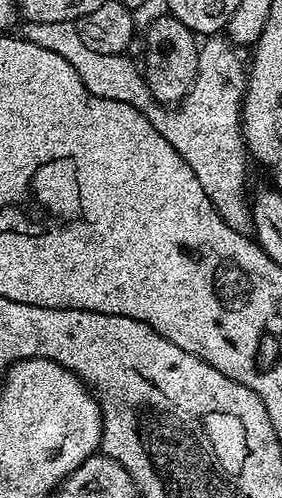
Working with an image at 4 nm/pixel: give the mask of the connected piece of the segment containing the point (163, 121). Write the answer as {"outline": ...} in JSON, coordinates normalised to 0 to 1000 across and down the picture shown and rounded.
{"outline":[[[174,42],[170,46],[99,46],[78,48],[78,76],[96,78],[117,90],[145,90],[145,98],[174,98],[174,106],[202,106],[202,114],[245,122],[259,139],[273,145],[273,155],[287,155],[287,171],[316,179],[323,191],[372,195],[387,203],[429,203],[472,219],[486,219],[543,251],[613,299],[628,299],[635,313],[684,339],[699,363],[713,363],[713,380],[727,380],[727,396],[762,416],[762,424],[791,438],[798,452],[826,460],[844,472],[901,474],[904,448],[890,442],[890,408],[876,402],[876,392],[862,382],[876,376],[876,327],[883,313],[869,301],[862,285],[862,187],[876,181],[879,145],[869,141],[869,127],[848,120],[851,104],[837,100],[816,78],[787,68],[766,66],[730,72],[716,80],[706,98],[706,120],[699,122],[699,155],[670,179],[670,187],[628,211],[582,211],[557,205],[535,193],[535,181],[489,124],[461,118],[461,108],[440,106],[404,110],[401,106],[330,106],[330,98],[301,98],[287,82],[287,66],[277,52],[255,42]]]}

